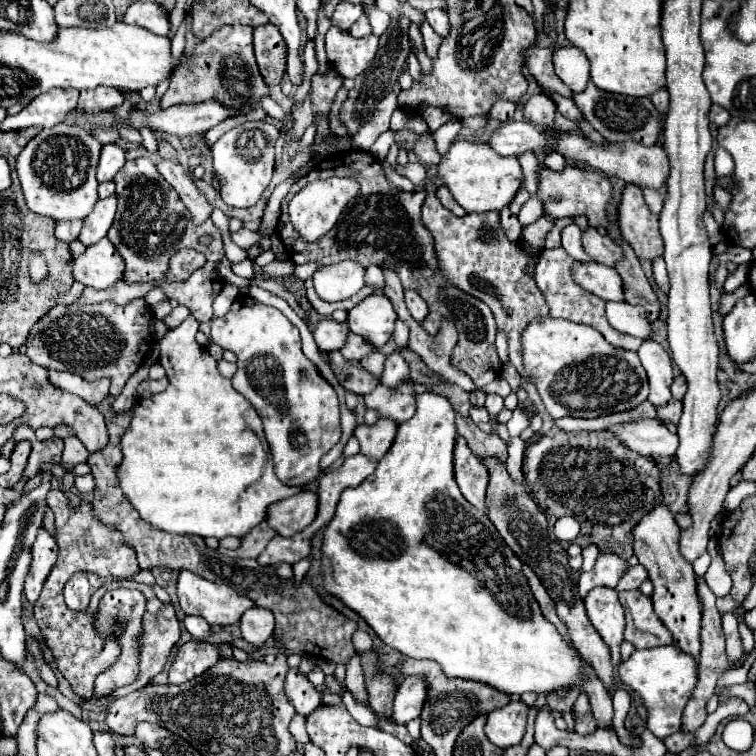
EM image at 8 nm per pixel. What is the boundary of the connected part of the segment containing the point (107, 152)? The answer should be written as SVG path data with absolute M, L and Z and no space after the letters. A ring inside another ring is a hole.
M106 144L102 146L100 152L100 162L98 162L98 170L96 170L96 180L98 182L106 182L112 180L114 174L124 166L126 158L124 158L124 148L118 144Z

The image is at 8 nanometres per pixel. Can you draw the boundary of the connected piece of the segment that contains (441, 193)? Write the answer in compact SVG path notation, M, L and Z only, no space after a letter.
M438 186L438 190L436 190L436 196L440 198L440 202L442 202L442 206L444 208L450 208L452 212L466 212L454 198L452 198L452 194L450 194L450 190L446 190L446 186Z

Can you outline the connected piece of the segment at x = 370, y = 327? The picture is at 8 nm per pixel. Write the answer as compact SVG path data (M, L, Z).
M370 294L348 312L348 328L360 334L376 350L382 348L394 332L396 312L384 294Z

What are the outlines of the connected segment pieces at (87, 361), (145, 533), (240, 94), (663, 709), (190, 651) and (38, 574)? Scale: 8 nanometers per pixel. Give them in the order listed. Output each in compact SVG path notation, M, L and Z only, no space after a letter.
M142 298L132 300L126 306L118 306L114 302L56 306L32 326L26 340L26 354L38 366L68 370L84 380L108 376L112 380L110 394L118 396L126 380L140 368L154 344L154 338L148 332L150 320L152 312Z
M130 410L120 412L108 420L108 434L110 442L106 448L90 454L88 464L92 468L92 476L96 476L96 492L92 500L94 518L106 524L110 530L118 530L124 536L124 542L136 550L140 568L170 568L170 570L190 570L206 580L216 584L228 584L238 594L246 594L256 606L268 608L276 616L276 638L278 644L288 648L292 654L306 654L306 656L320 656L332 660L336 664L346 664L348 658L356 652L352 646L352 634L358 624L332 606L328 606L308 578L296 582L290 564L274 564L274 566L260 566L256 560L232 560L216 550L212 552L200 536L190 534L166 534L162 530L154 530L148 522L142 522L138 512L130 506L126 496L120 490L116 468L122 462L120 454L120 440L130 424Z
M234 24L214 30L208 38L194 46L194 52L186 56L186 64L178 66L172 74L170 88L162 96L160 108L174 104L200 104L206 100L216 100L232 112L242 112L246 106L254 108L264 96L270 94L264 78L254 60L252 52L252 30L250 26Z
M656 646L648 650L634 650L634 654L620 664L620 680L636 690L648 710L648 728L656 738L666 738L680 730L680 718L686 702L696 690L698 684L698 666L696 658L680 650L678 646Z
M202 640L184 642L180 644L176 658L170 666L168 682L170 684L188 682L204 674L222 658L232 658L232 646L228 642L222 642L222 644L212 644L212 642L202 642Z
M40 526L36 540L32 544L32 564L26 574L26 586L24 586L24 594L32 604L36 602L36 598L42 590L42 584L44 584L46 576L50 574L50 568L56 562L56 554L58 554L58 546L56 546L54 538L48 534L48 530L44 526Z

